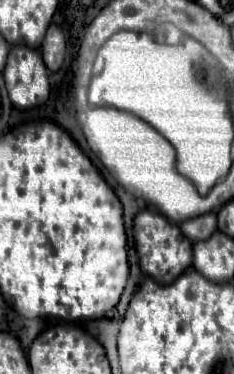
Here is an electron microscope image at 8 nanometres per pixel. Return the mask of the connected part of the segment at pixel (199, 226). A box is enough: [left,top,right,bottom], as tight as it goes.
[179,213,217,243]

